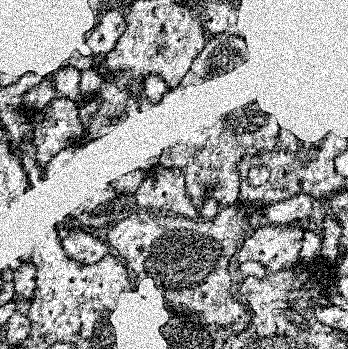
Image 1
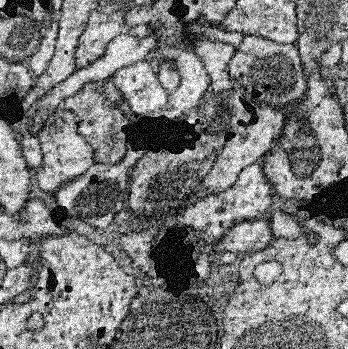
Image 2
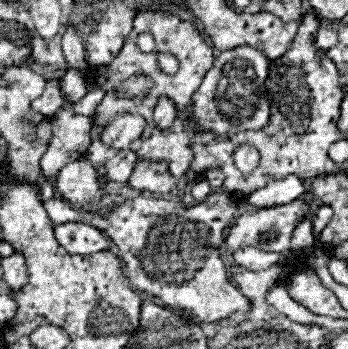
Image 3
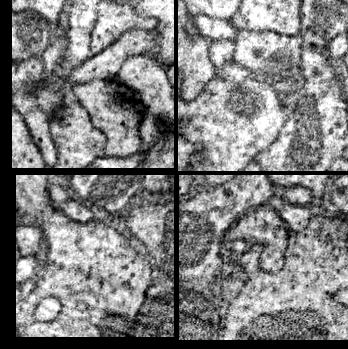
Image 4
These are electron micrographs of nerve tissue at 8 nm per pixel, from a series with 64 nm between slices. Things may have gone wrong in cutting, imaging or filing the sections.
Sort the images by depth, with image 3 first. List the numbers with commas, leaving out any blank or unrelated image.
3, 1, 4, 2

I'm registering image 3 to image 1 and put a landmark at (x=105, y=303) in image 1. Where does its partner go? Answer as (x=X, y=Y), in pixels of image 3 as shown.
(x=100, y=296)

